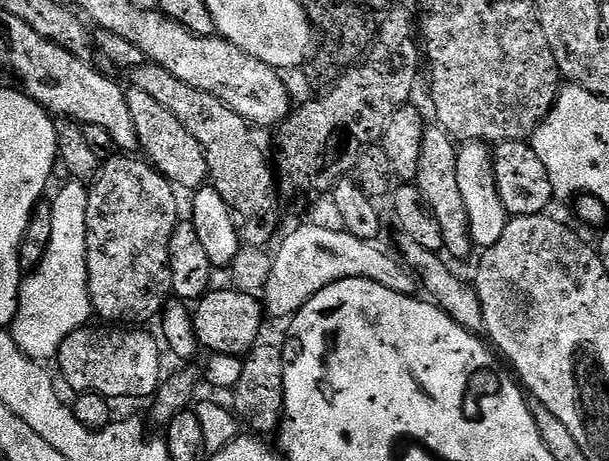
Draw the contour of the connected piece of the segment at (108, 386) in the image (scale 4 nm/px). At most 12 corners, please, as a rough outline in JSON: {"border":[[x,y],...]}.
{"border":[[88,326],[57,357],[75,394],[154,397],[165,380],[147,330]]}

